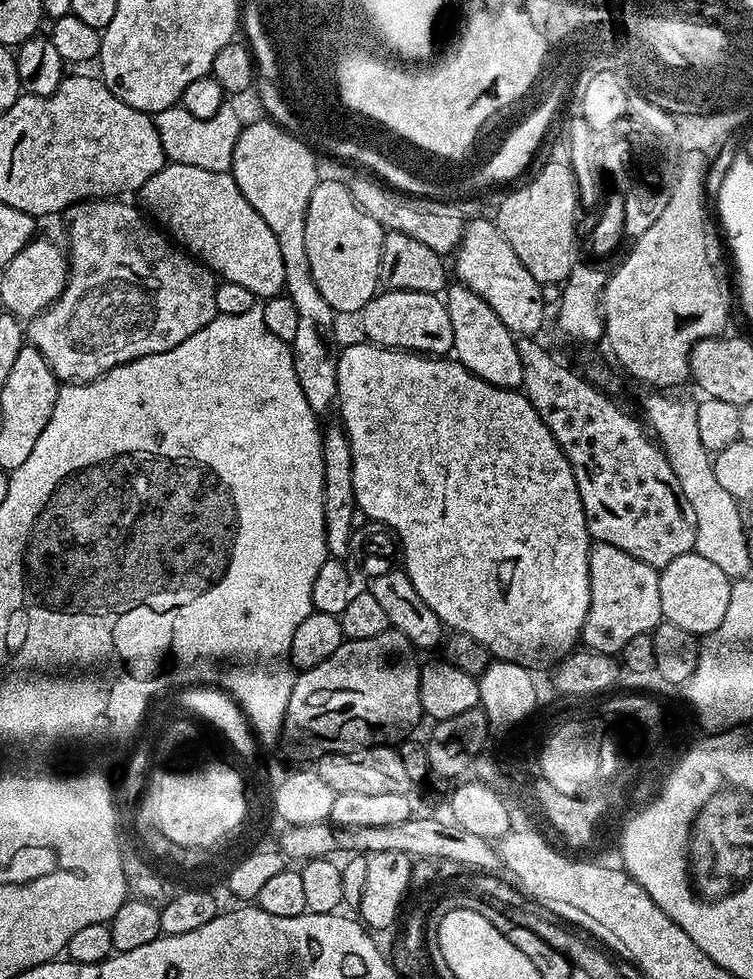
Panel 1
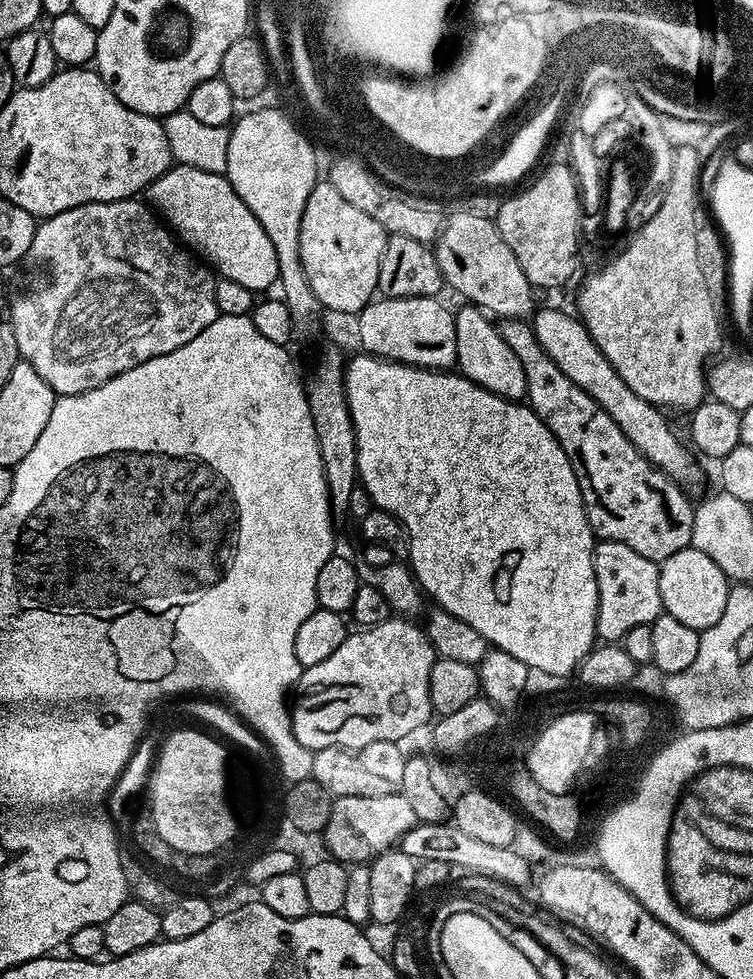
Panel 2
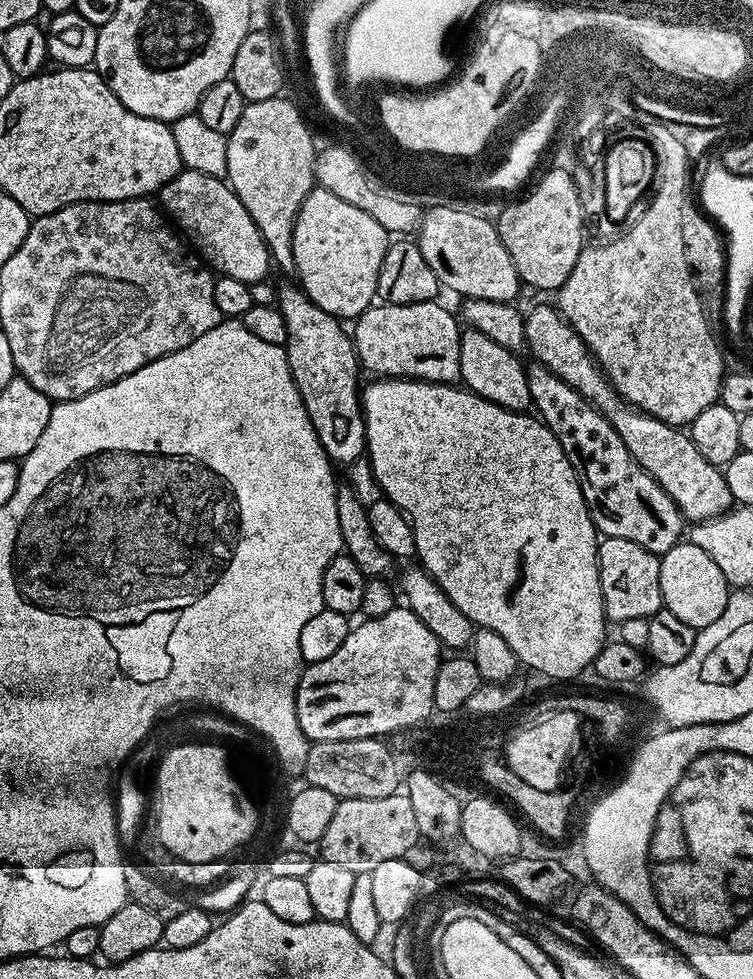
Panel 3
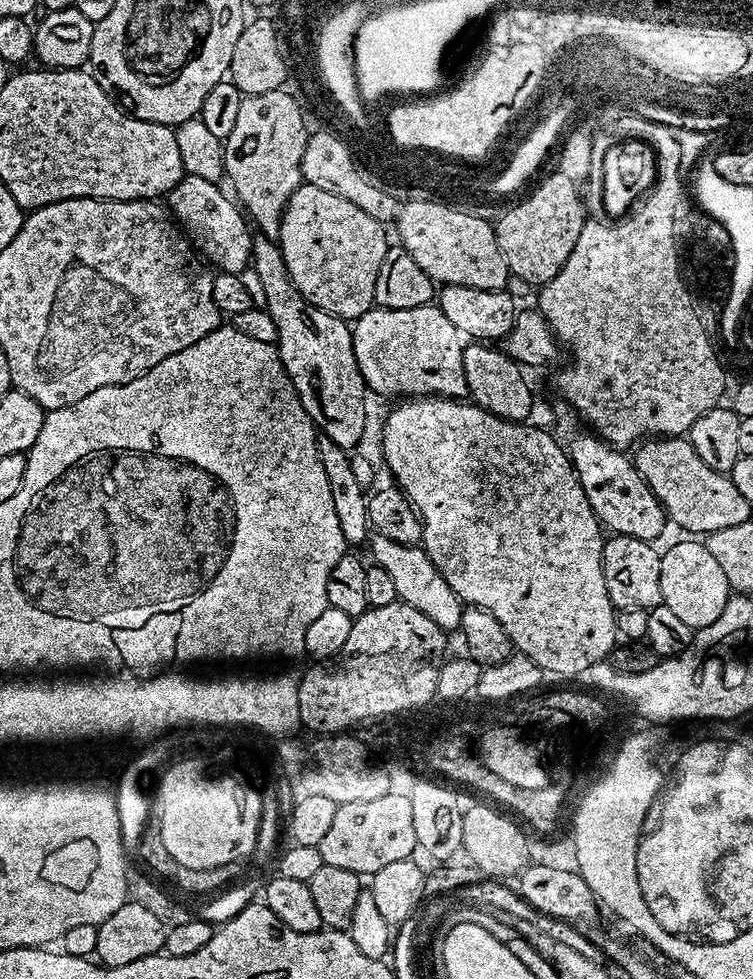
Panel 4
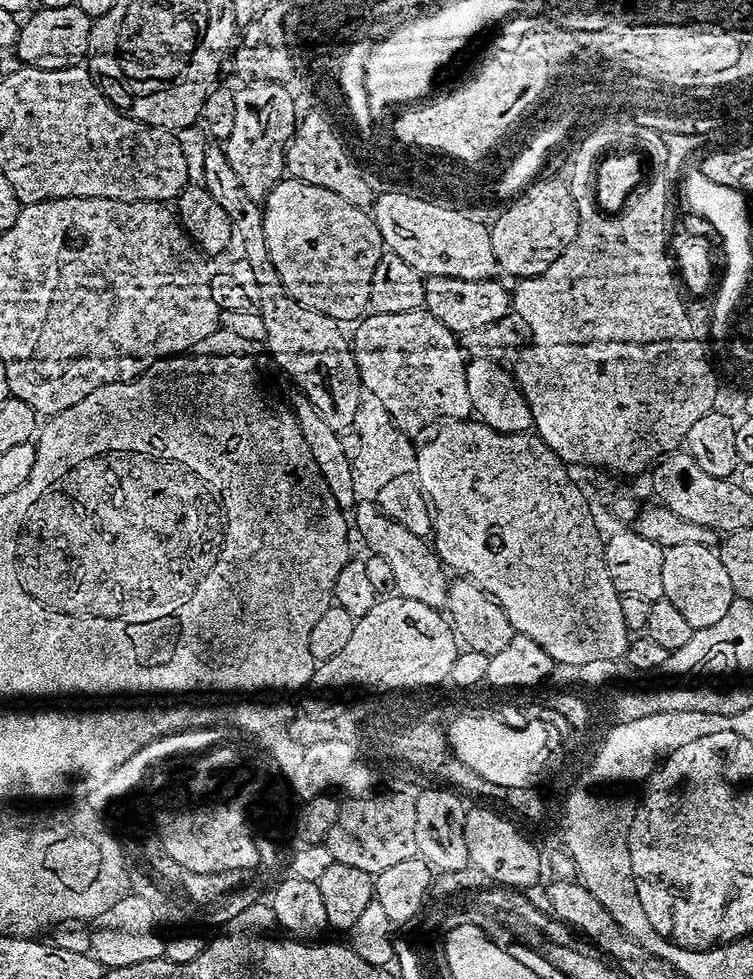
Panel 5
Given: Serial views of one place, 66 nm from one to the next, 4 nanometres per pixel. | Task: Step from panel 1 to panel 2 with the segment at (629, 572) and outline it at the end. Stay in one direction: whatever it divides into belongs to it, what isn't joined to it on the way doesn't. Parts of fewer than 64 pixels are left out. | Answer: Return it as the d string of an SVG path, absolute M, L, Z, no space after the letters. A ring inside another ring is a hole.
M600 540L595 545L592 561L594 578L598 582L598 614L596 635L604 642L623 641L628 630L643 624L652 625L662 614L664 603L660 597L660 564L642 558L638 550L622 546L622 542Z

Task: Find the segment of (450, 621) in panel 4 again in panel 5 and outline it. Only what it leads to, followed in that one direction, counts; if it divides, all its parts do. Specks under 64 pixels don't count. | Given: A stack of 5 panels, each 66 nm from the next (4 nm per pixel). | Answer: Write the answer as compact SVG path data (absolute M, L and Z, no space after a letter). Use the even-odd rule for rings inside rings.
M373 501L357 503L354 515L356 515L355 531L356 528L360 531L365 546L369 548L367 551L378 558L386 558L390 570L394 573L396 592L406 598L414 598L414 602L423 602L431 608L447 609L449 573L440 563L440 557L436 555L433 545L429 541L427 544L416 530L391 520Z

